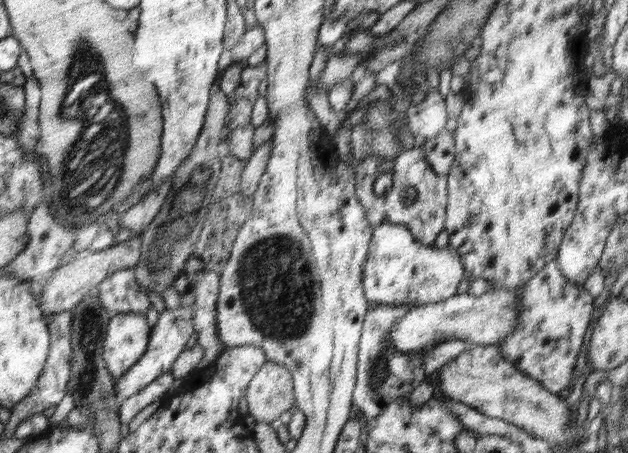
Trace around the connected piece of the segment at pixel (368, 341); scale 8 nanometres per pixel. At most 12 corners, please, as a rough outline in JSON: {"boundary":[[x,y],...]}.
{"boundary":[[370,304],[352,404],[366,419],[428,376],[386,333],[412,307]]}

